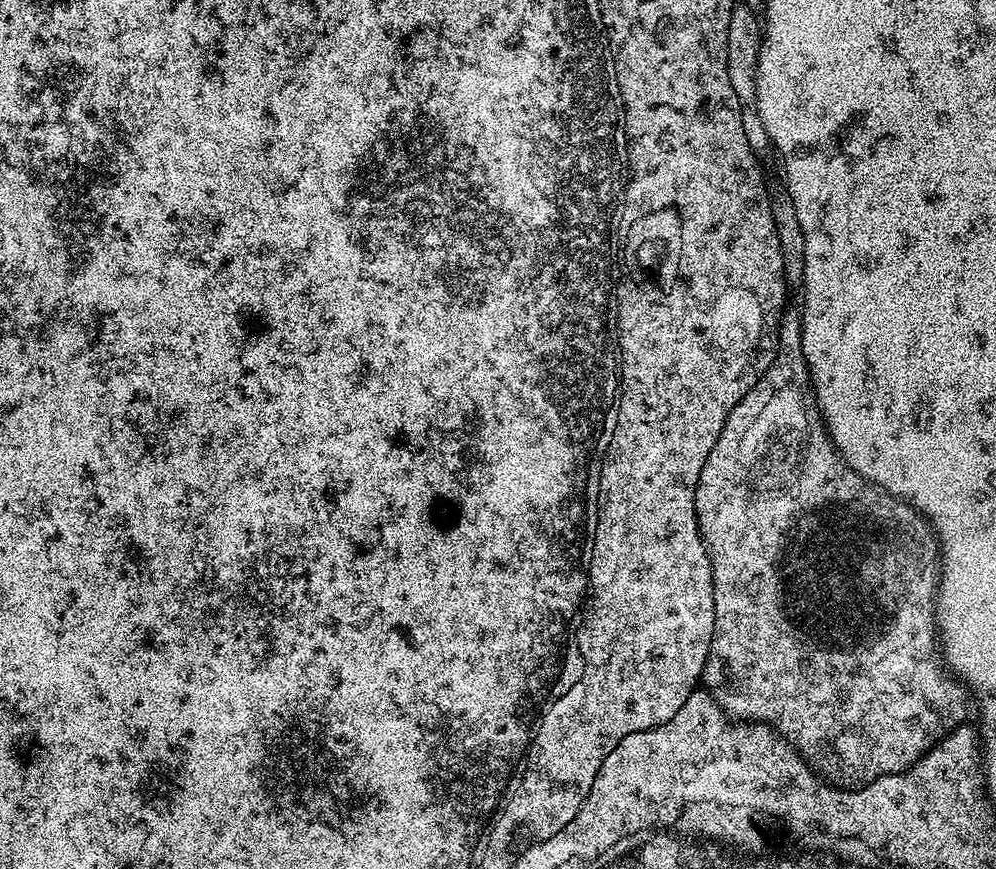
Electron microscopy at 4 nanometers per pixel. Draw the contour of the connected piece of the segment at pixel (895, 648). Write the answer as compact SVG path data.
M785 307L780 318L780 351L777 352L774 362L762 374L762 378L756 383L747 394L730 410L726 418L726 426L722 426L722 434L718 434L718 442L714 444L714 450L710 450L710 458L702 466L702 474L698 478L696 487L696 521L700 527L700 535L703 536L705 544L708 545L708 557L712 563L712 577L714 578L714 638L710 646L710 654L706 658L704 675L702 677L703 687L715 698L718 706L724 709L729 716L745 722L763 722L776 729L781 736L787 738L794 745L797 752L808 761L808 767L817 776L836 786L863 786L871 780L877 780L879 776L887 776L903 772L912 767L924 753L935 748L951 732L960 727L969 719L968 700L970 693L955 676L951 675L938 651L938 629L936 626L936 589L940 586L940 545L932 525L925 520L916 509L911 508L899 496L892 496L883 492L875 484L869 484L852 469L843 456L836 450L836 443L828 433L828 427L824 424L824 418L820 414L820 407L816 404L816 393L812 391L812 376L808 372L808 363L802 350L802 334L800 333L800 322L802 312L799 307Z

